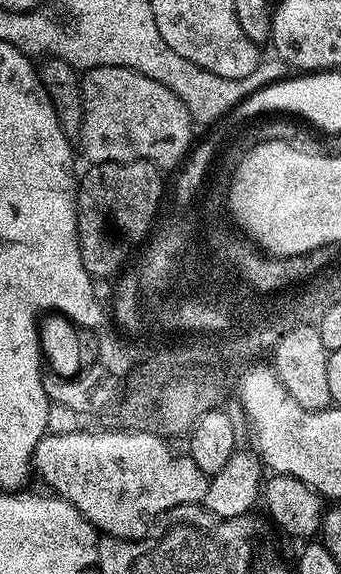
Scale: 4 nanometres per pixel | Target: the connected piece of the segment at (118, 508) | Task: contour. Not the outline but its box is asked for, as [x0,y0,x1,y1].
[33,429,210,541]

